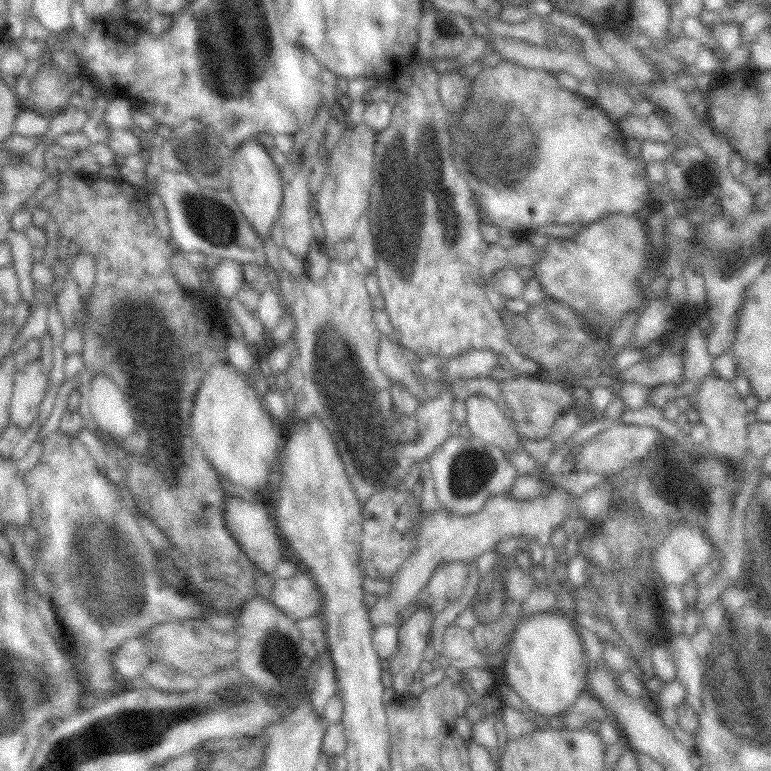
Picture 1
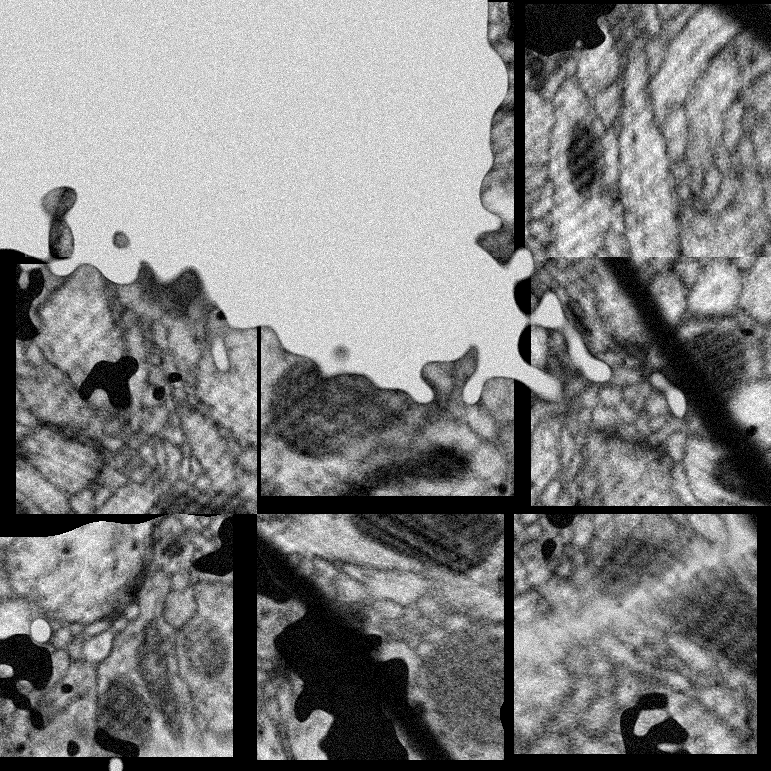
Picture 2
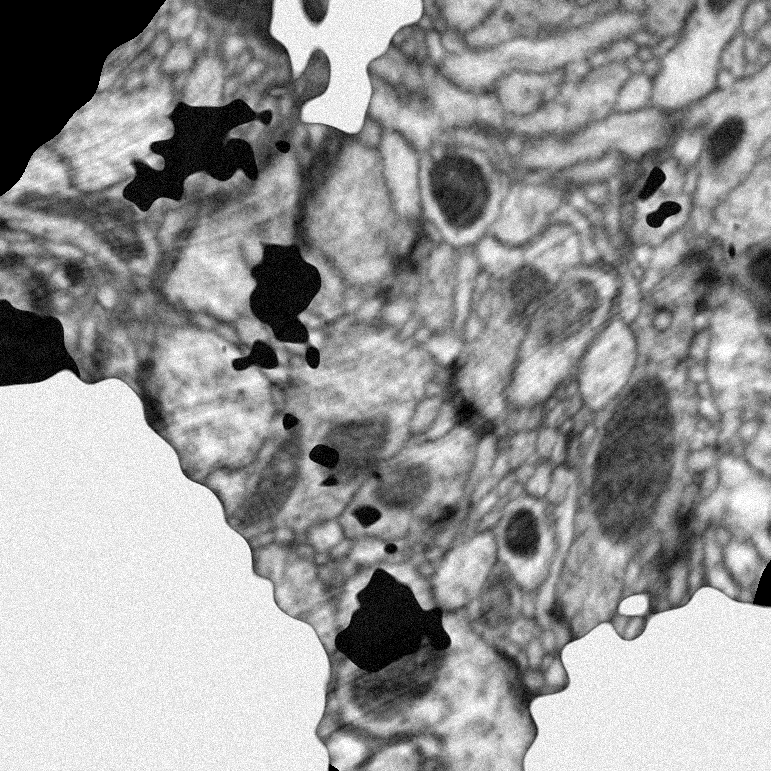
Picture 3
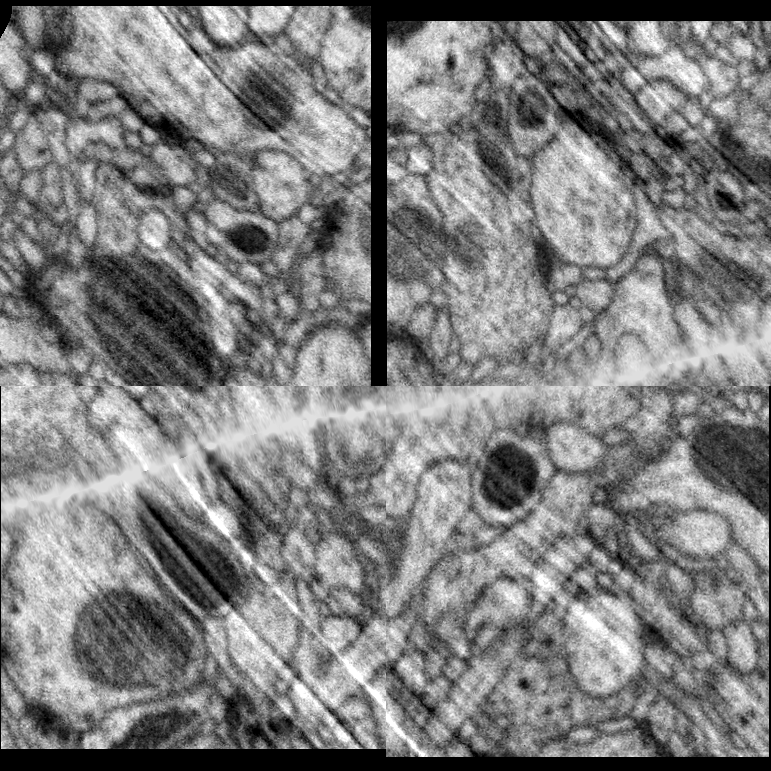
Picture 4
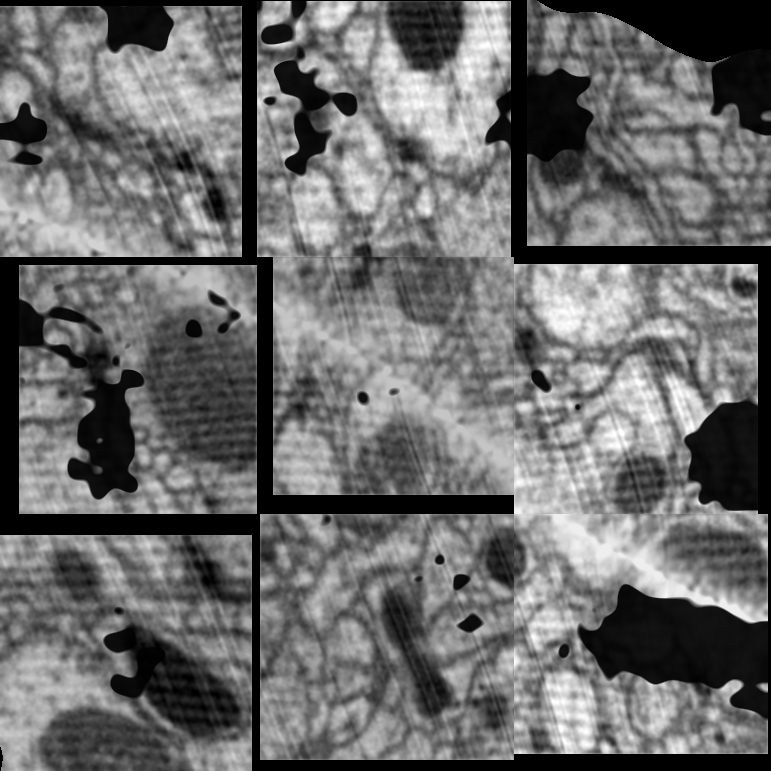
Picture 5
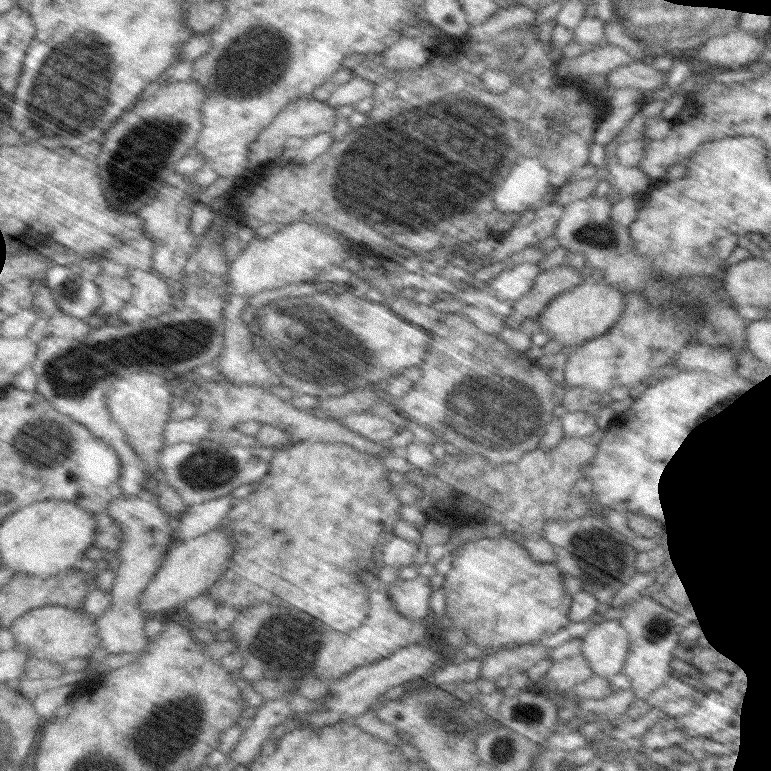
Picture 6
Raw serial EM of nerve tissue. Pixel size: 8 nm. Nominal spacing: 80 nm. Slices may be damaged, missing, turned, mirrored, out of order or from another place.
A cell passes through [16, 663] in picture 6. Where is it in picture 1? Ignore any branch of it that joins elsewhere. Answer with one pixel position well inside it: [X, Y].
[689, 667]

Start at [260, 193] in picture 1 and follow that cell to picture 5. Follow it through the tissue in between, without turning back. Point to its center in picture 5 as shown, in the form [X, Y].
[319, 221]

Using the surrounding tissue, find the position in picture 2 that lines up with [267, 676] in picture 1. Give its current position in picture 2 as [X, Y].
[563, 162]

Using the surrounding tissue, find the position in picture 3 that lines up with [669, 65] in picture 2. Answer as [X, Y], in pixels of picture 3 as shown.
[604, 153]

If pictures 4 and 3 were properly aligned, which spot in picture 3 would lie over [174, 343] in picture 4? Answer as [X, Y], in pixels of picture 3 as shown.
[625, 438]

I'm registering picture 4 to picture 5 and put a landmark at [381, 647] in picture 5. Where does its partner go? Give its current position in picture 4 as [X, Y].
[373, 575]

